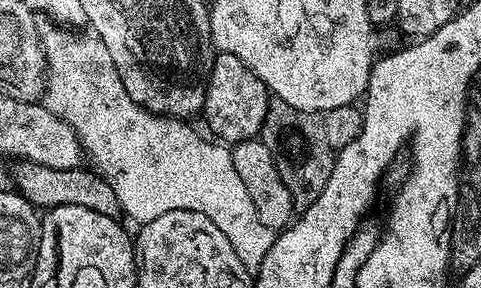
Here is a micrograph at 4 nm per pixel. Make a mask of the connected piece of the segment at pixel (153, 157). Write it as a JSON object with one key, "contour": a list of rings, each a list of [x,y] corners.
{"contour":[[[48,16],[37,17],[36,27],[40,43],[44,45],[44,59],[48,65],[48,77],[44,79],[44,97],[42,104],[54,116],[66,120],[74,128],[80,141],[80,149],[100,177],[106,179],[110,188],[114,188],[114,196],[118,196],[121,211],[143,224],[150,220],[158,220],[162,212],[189,210],[202,212],[206,220],[211,220],[220,229],[222,236],[230,240],[230,248],[238,252],[238,260],[250,272],[259,270],[262,260],[266,260],[266,252],[274,244],[276,234],[262,220],[258,220],[258,212],[254,212],[254,204],[250,200],[250,192],[246,192],[246,184],[242,184],[238,172],[234,172],[232,151],[227,145],[203,138],[187,121],[168,118],[165,114],[151,114],[142,108],[126,92],[122,84],[122,76],[116,71],[114,60],[110,60],[110,52],[106,52],[106,44],[102,44],[95,36],[79,38],[80,34],[72,28],[61,28]]]}

